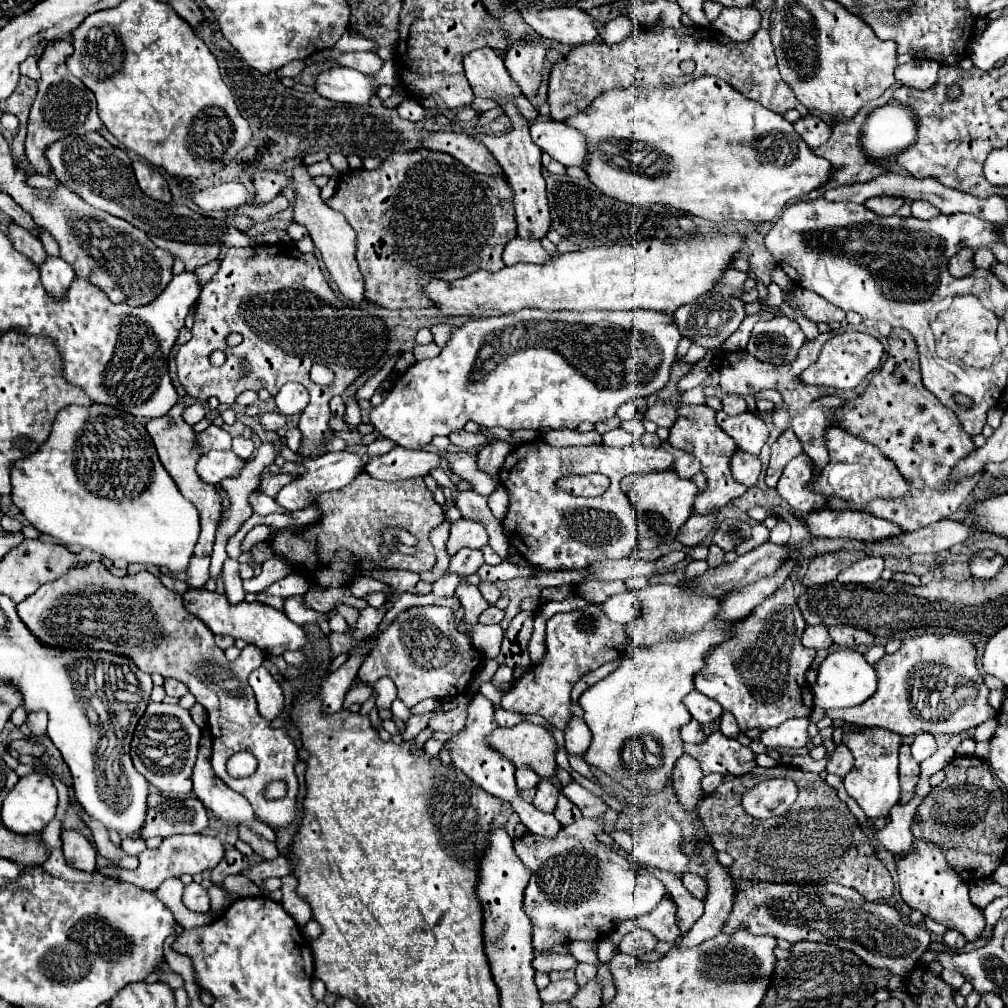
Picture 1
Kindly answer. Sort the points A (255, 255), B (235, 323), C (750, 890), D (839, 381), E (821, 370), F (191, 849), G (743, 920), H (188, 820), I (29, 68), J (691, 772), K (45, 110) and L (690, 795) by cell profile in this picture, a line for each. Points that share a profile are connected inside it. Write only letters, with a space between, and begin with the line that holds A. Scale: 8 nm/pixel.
A B
C G
D E
F
H
I
J L
K

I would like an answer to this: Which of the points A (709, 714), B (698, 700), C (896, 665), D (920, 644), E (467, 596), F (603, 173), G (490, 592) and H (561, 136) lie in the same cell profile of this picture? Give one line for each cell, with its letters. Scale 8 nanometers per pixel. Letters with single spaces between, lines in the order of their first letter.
A B
C D
E
F
G
H

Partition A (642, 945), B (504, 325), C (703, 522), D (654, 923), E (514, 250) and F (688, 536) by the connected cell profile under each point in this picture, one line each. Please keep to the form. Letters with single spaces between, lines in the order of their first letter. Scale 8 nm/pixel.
A
B
C F
D
E

